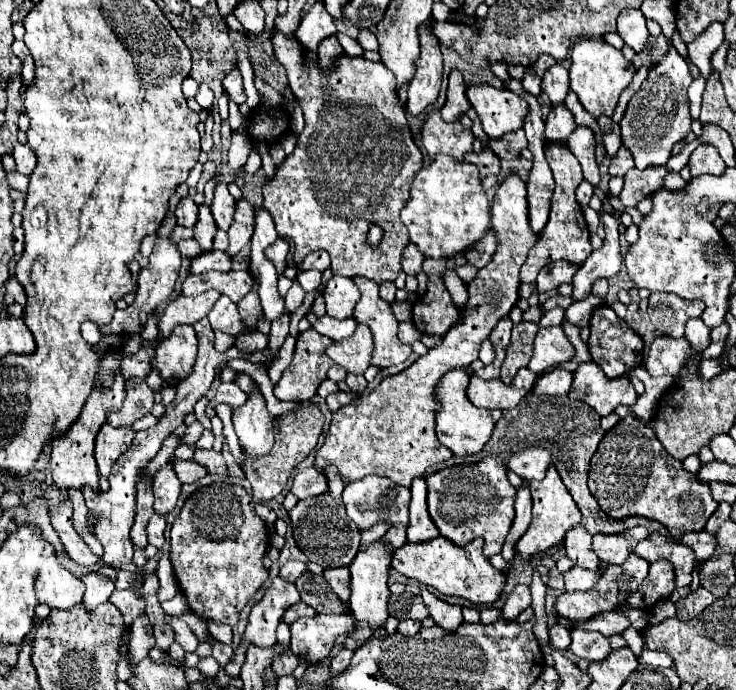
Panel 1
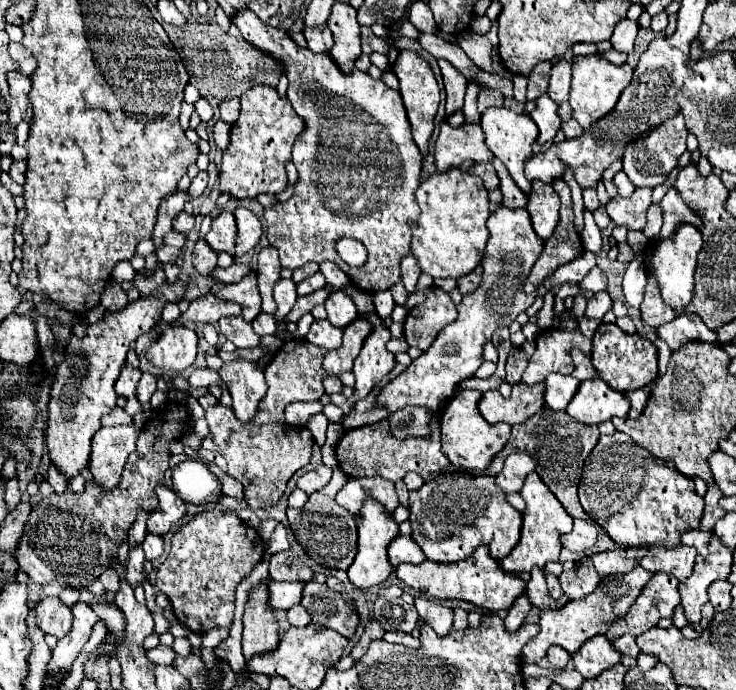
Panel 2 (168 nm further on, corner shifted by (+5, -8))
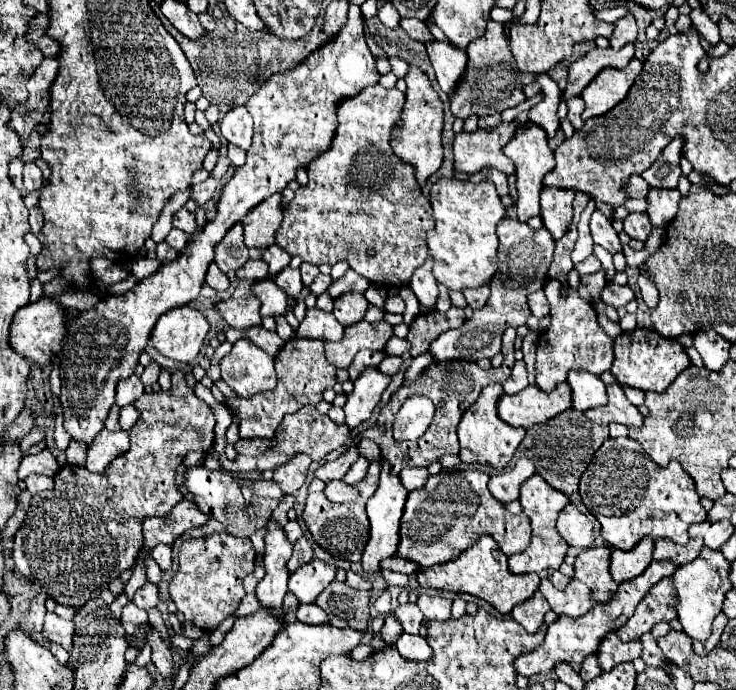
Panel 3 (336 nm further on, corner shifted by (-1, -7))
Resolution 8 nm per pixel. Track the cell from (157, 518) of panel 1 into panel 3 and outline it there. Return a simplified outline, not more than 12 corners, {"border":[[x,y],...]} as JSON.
{"border":[[157,545],[151,555],[161,569],[171,567],[171,547]]}

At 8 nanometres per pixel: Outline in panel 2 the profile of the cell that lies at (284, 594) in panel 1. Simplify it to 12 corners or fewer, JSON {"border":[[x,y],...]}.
{"border":[[271,582],[273,610],[301,602],[305,582]]}

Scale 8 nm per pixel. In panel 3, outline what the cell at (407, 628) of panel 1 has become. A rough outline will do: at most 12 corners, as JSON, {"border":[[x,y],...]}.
{"border":[[401,633],[397,649],[405,659],[431,659],[421,635]]}

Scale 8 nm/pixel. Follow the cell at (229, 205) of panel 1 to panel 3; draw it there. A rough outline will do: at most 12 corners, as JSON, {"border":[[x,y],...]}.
{"border":[[235,223],[215,247],[223,273],[243,267],[249,255],[243,225]]}

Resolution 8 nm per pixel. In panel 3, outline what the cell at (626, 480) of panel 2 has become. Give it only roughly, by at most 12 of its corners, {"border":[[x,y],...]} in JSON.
{"border":[[605,439],[579,481],[601,537],[683,545],[707,519],[679,461]]}

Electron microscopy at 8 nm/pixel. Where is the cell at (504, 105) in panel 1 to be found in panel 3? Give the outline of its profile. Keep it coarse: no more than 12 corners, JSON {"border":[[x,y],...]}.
{"border":[[533,121],[503,153],[515,163],[517,215],[539,215],[543,177],[555,167],[547,133]]}

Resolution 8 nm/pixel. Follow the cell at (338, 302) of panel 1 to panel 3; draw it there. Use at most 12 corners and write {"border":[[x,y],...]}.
{"border":[[361,293],[335,299],[333,315],[343,327],[363,319],[367,299]]}

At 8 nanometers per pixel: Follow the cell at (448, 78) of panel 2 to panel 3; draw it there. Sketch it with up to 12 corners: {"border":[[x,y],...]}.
{"border":[[447,41],[427,43],[439,87],[459,87],[467,53]]}

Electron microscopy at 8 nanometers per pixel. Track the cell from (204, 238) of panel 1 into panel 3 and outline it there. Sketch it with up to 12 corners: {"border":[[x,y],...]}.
{"border":[[215,263],[209,265],[207,285],[215,291],[229,287],[225,275]]}

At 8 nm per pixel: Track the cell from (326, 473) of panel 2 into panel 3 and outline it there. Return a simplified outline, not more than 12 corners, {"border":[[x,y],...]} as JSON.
{"border":[[349,447],[335,461],[325,461],[315,477],[323,483],[343,479],[359,459],[359,447]]}

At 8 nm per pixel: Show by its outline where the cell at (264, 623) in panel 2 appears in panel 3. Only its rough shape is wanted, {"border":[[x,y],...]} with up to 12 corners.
{"border":[[275,523],[267,525],[265,577],[255,597],[283,613],[293,545]]}

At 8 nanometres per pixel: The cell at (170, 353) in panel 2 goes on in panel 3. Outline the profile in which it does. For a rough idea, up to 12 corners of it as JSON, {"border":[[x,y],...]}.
{"border":[[185,305],[165,313],[151,343],[173,361],[193,363],[209,323]]}

